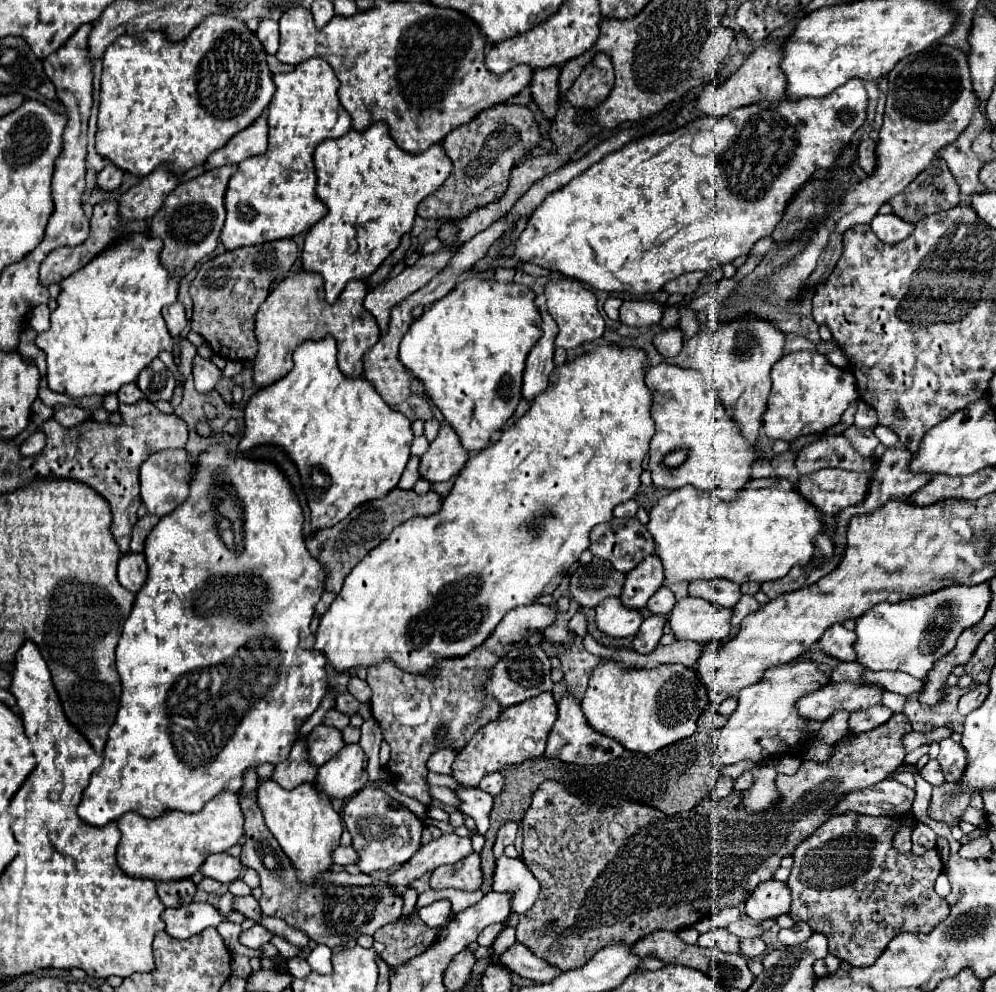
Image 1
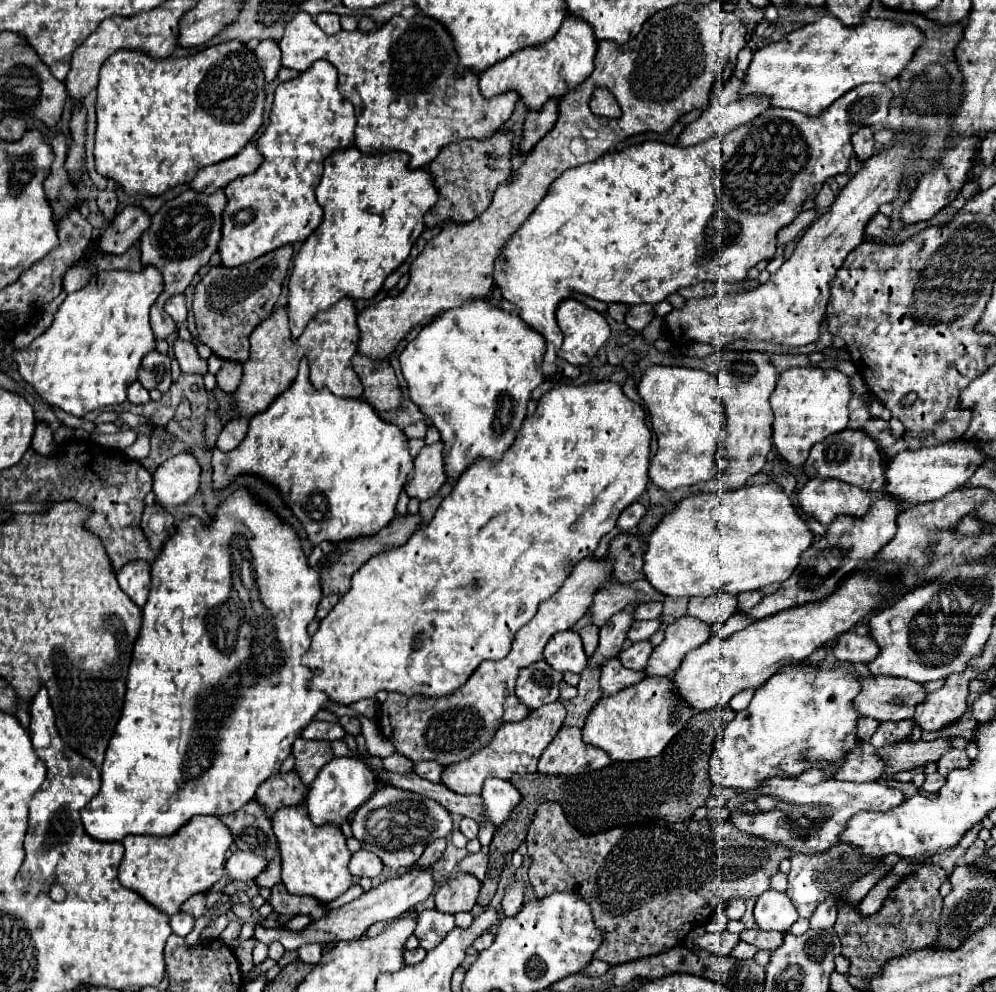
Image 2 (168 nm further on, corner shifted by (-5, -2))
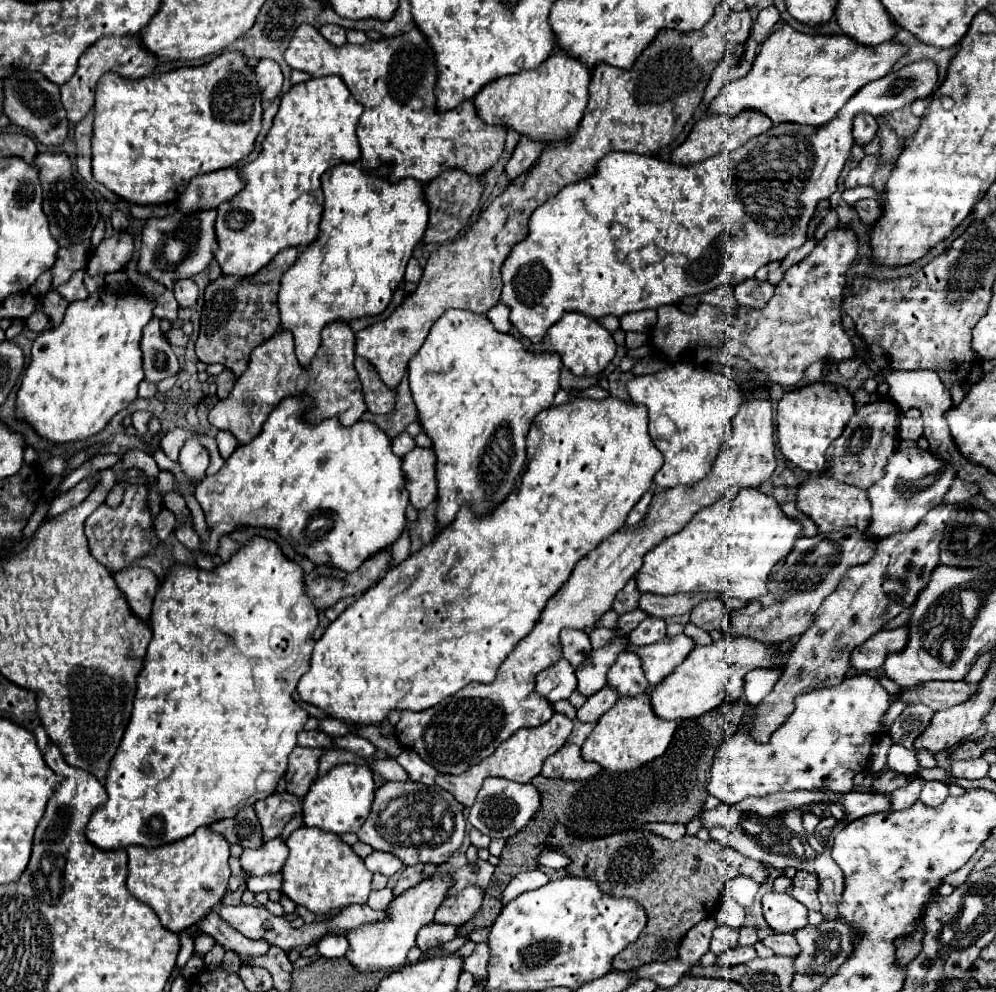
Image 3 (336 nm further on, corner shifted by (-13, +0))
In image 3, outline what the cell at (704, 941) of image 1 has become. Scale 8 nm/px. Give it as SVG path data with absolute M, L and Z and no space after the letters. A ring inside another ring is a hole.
M716 927L714 937L710 943L710 951L716 955L722 955L728 949L734 949L738 945L738 931L730 927Z

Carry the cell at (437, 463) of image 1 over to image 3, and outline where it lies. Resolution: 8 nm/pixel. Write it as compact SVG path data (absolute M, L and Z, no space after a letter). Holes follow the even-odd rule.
M424 447L412 449L408 455L404 455L402 471L406 475L406 489L410 493L410 503L416 509L428 507L438 497L434 449Z

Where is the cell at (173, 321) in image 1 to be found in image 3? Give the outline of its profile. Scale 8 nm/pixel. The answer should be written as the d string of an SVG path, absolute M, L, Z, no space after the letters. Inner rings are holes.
M184 279L184 281L176 283L174 295L176 295L176 301L180 307L192 307L192 305L196 305L196 299L198 299L198 287L192 279Z

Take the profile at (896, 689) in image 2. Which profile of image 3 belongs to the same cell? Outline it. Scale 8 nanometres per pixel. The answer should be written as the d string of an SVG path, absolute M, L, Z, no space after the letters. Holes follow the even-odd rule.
M930 681L914 685L910 689L900 689L894 699L906 705L926 705L934 711L940 711L962 703L964 699L968 699L968 695L972 695L972 691L976 691L976 685L968 685L964 681Z

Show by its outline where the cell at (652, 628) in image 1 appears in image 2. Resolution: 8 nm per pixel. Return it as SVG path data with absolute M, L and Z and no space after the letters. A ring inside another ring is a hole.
M640 641L640 643L634 643L632 647L620 651L620 663L626 665L626 669L632 669L632 671L642 671L646 667L646 661L652 653L652 645L650 641Z

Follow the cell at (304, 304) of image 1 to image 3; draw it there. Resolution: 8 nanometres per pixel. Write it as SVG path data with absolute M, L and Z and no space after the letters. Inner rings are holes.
M332 321L324 327L320 349L312 357L310 365L302 367L294 355L292 331L280 329L252 351L248 369L238 377L230 397L214 405L214 409L208 413L208 421L218 429L230 431L240 441L240 445L244 445L250 443L260 433L262 423L268 419L272 409L284 397L308 393L316 405L314 411L308 415L308 419L320 421L326 417L340 417L344 425L356 423L366 411L366 403L364 403L360 377L354 369L354 357L356 357L354 347L356 347L356 337L350 325Z

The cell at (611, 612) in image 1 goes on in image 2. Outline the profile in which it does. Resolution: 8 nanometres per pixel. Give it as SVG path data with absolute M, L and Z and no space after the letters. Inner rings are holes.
M652 619L652 621L634 621L630 631L628 631L628 639L632 643L638 643L638 641L646 641L650 639L660 627L660 619Z

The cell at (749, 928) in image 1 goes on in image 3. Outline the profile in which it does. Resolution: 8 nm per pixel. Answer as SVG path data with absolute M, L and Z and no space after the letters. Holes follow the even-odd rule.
M772 933L766 939L762 939L762 945L770 947L776 955L786 955L786 957L792 957L798 951L798 943L796 943L792 933L782 933L782 935Z

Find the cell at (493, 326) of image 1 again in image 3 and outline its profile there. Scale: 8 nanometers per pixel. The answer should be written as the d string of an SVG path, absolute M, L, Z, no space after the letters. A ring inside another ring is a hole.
M452 309L434 323L424 345L408 363L408 373L410 391L418 405L418 421L432 439L438 459L436 479L440 503L436 517L440 527L448 525L464 503L470 503L476 513L488 513L506 499L522 471L526 461L526 433L532 419L554 403L554 395L560 389L560 355L542 355L526 349L518 337L496 331L486 315Z

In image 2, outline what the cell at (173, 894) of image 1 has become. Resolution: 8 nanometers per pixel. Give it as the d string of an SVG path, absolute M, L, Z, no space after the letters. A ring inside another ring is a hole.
M194 895L190 897L184 905L182 905L182 911L192 915L192 917L202 917L206 913L206 905L204 905L204 895Z

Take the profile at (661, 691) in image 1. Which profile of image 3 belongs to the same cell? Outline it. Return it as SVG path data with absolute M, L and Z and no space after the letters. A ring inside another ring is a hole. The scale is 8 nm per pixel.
M650 693L620 697L616 705L598 719L594 731L586 737L582 745L582 757L586 761L596 761L604 769L614 771L614 773L636 769L660 757L668 749L672 735L676 731L676 725L678 721L666 721L652 711Z

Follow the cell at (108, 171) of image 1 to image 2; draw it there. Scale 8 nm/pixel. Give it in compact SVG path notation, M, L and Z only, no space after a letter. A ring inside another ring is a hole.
M100 191L96 201L98 201L98 207L100 207L102 215L104 215L106 221L110 223L110 221L114 219L114 215L116 215L116 205L118 205L116 193L114 193L114 191Z

